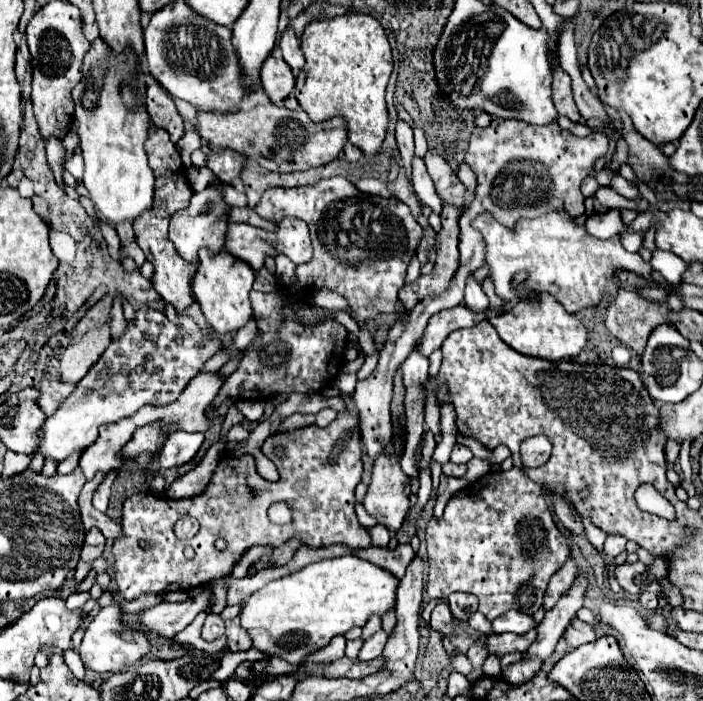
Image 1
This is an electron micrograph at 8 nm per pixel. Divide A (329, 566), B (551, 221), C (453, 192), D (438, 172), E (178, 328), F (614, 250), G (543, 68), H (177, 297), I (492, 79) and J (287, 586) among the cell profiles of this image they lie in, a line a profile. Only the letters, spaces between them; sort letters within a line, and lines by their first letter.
A J
B F
C D
E
G I
H

